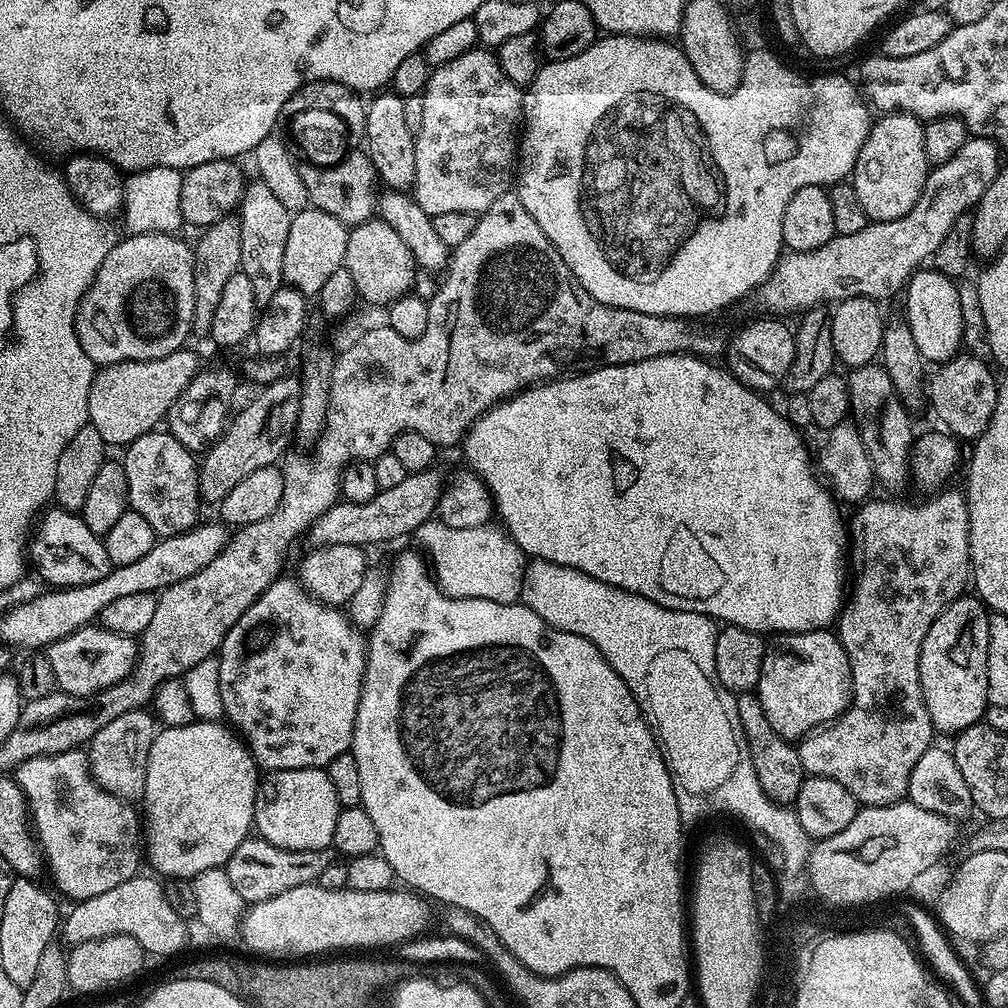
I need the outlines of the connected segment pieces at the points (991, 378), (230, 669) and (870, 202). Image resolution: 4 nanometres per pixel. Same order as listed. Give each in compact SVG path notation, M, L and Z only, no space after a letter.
M957 354L951 360L939 365L936 373L931 373L926 384L926 396L932 399L932 408L943 427L964 442L975 441L981 436L994 414L998 376L988 369L989 365L977 356Z
M281 578L273 582L246 614L230 626L218 659L224 716L247 744L261 769L268 772L327 769L338 754L351 749L360 687L364 681L366 640L361 629L353 626L343 611L309 596L299 579Z
M884 114L873 123L852 169L850 183L869 221L902 218L918 202L930 165L926 158L924 124L915 116Z

